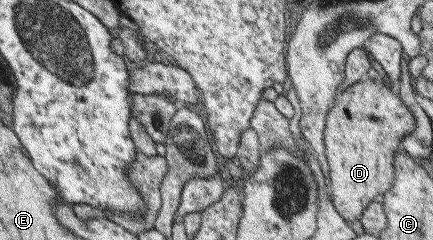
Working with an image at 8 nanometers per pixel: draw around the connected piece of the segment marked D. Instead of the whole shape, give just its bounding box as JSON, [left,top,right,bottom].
[323,77,414,220]

